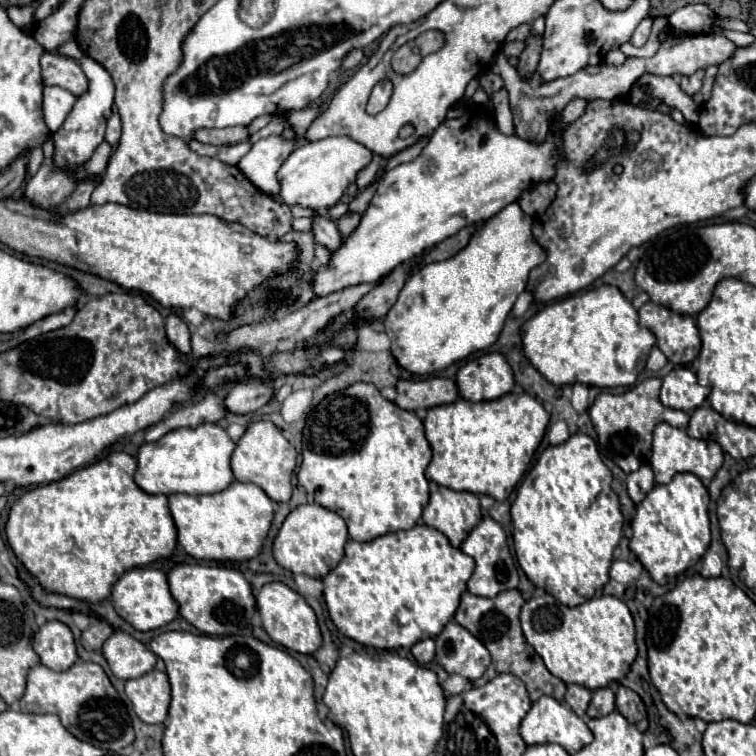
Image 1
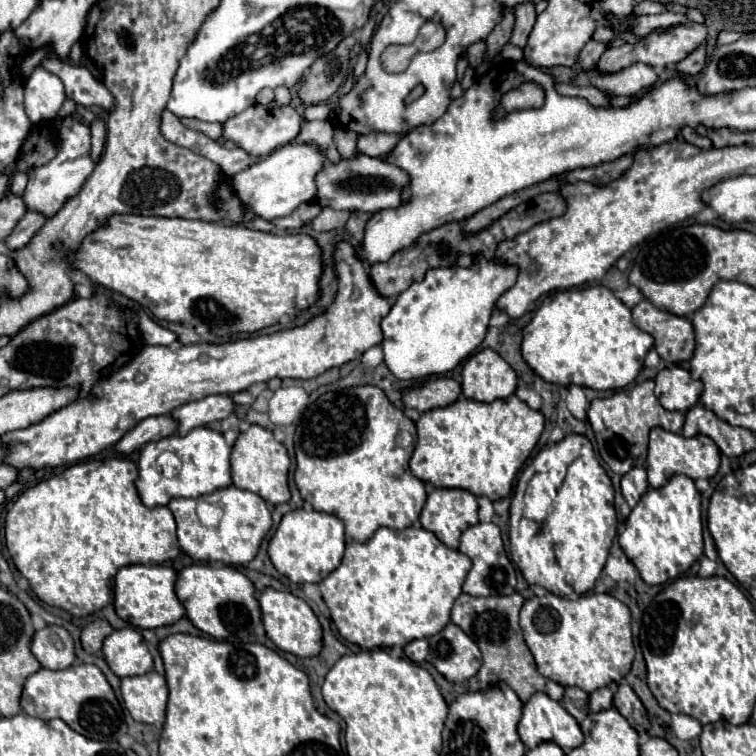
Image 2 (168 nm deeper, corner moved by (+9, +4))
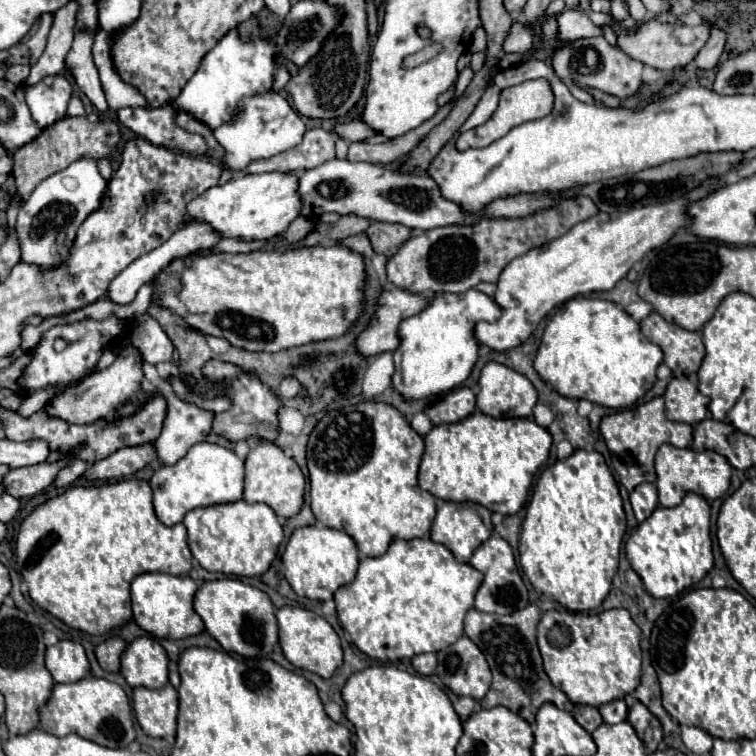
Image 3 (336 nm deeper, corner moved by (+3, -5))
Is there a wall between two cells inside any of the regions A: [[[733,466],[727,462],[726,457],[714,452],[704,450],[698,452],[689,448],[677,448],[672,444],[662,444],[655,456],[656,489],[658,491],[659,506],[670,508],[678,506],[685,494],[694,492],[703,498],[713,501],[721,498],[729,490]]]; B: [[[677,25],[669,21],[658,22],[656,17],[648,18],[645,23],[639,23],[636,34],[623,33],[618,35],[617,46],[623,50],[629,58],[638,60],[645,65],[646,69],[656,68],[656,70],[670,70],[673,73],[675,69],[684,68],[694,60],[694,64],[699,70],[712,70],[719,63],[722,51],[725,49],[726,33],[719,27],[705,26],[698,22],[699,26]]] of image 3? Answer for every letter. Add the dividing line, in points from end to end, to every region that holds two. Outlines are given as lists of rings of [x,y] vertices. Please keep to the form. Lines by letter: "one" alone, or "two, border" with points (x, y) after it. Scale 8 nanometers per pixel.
A: one
B: two, border (711, 27), (709, 37), (695, 54), (694, 59)

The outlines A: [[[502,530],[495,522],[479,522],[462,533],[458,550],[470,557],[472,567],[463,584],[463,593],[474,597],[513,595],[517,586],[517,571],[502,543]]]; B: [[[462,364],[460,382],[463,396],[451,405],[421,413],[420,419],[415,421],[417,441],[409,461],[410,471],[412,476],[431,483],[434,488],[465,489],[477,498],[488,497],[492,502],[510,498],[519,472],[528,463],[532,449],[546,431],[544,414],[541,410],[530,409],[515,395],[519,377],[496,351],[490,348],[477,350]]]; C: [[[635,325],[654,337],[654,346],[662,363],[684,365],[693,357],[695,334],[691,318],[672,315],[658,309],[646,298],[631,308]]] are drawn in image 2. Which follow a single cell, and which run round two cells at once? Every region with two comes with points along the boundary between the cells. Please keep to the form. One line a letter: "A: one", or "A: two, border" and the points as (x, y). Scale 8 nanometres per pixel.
A: one
B: two, border (514, 395), (496, 398), (487, 402), (472, 400), (463, 396)
C: one

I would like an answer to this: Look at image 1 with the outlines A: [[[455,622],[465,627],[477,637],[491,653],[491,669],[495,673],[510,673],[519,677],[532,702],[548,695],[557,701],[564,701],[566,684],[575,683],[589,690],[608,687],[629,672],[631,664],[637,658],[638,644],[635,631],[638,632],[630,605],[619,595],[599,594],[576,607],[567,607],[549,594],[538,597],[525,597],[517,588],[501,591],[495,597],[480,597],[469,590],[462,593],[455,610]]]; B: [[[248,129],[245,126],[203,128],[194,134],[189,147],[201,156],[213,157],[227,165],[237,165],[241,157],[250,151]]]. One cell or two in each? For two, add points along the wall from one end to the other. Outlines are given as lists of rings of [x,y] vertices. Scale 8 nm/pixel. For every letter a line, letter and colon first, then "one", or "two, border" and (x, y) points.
A: two, border (526, 598), (519, 610), (519, 624), (524, 640), (538, 654), (544, 666), (566, 683)
B: two, border (195, 139), (203, 143), (215, 145), (232, 144), (242, 140), (247, 141)

